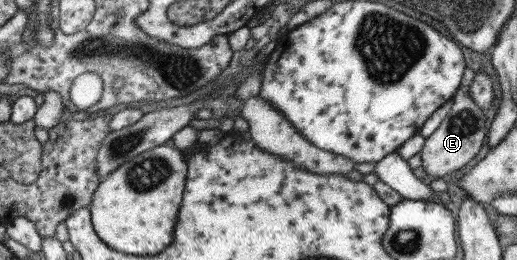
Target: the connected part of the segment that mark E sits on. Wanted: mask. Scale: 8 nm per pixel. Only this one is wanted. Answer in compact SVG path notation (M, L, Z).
M465 67L462 77L461 86L450 99L452 105L446 113L445 118L440 125L424 138L422 150L419 152L422 169L426 174L442 178L444 175L457 171L464 167L471 159L474 158L478 150L482 147L484 135L486 135L486 117L482 110L469 98L467 89L473 78L473 72L470 67Z

